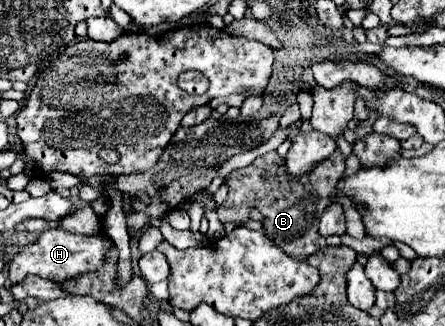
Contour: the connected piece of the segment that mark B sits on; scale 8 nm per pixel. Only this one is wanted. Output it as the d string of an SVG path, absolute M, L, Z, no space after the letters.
M337 149L327 159L317 163L307 175L291 177L285 173L285 157L281 157L277 151L265 153L257 157L251 165L243 169L235 169L225 177L225 185L229 187L227 201L219 207L217 217L223 225L243 225L251 221L249 211L255 207L263 215L263 233L277 245L281 251L295 259L305 261L319 249L327 247L327 241L319 237L319 217L333 201L333 187L337 185L337 179L345 173L345 157Z

